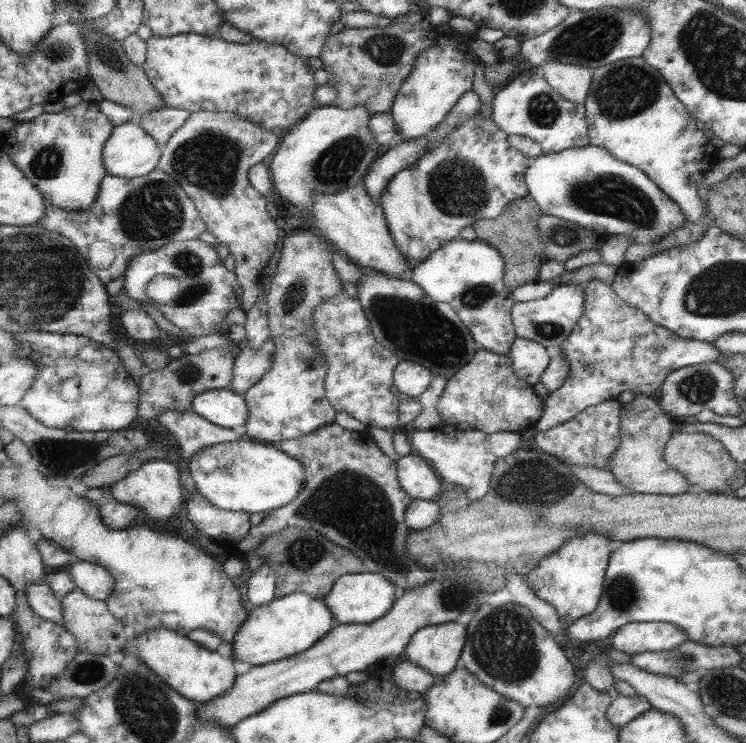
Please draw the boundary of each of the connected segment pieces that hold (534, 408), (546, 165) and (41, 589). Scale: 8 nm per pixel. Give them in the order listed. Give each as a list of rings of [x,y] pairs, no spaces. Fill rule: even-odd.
[[[477,350],[473,358],[459,368],[449,380],[441,396],[437,398],[439,428],[453,430],[459,422],[485,434],[497,432],[527,432],[543,414],[543,400],[535,394],[533,386],[519,380],[511,368],[509,356],[499,356],[487,350]]]
[[[599,146],[567,148],[529,160],[525,170],[527,198],[533,198],[543,216],[553,216],[601,234],[601,242],[615,234],[629,236],[635,244],[657,244],[687,220],[679,206],[667,198],[645,172],[623,164]]]
[[[45,580],[27,586],[25,588],[25,596],[27,596],[27,606],[43,620],[47,622],[55,622],[57,626],[61,624],[61,602],[55,600],[55,596],[51,594],[49,586]]]

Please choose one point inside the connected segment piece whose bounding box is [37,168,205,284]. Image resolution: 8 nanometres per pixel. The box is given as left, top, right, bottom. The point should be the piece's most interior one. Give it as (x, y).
(134, 216)

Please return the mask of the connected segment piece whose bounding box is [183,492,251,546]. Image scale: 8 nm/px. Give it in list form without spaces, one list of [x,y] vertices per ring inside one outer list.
[[[199,492],[185,496],[183,508],[195,532],[205,534],[211,540],[219,540],[227,544],[231,542],[235,546],[237,540],[241,540],[251,528],[249,514],[219,510],[209,500],[205,500]]]

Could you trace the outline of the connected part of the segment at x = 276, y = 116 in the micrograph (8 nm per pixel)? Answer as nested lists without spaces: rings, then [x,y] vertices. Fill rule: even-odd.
[[[177,34],[177,36],[151,36],[145,40],[147,54],[141,70],[149,78],[149,84],[155,88],[159,98],[165,102],[165,108],[185,110],[189,116],[195,112],[223,112],[235,114],[241,120],[261,126],[267,132],[277,136],[291,130],[299,124],[311,110],[317,108],[315,104],[315,86],[313,72],[307,60],[289,54],[283,46],[271,46],[269,42],[225,42],[217,36],[201,36],[201,34]]]

